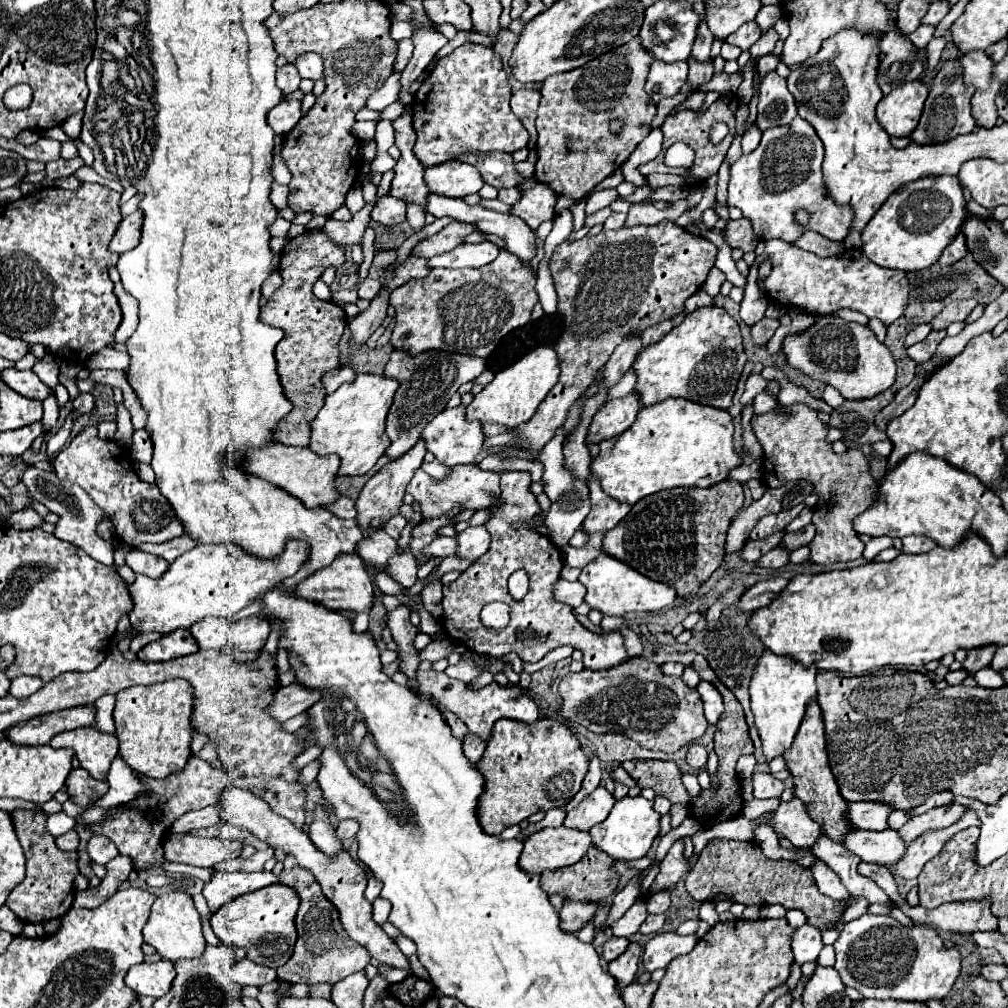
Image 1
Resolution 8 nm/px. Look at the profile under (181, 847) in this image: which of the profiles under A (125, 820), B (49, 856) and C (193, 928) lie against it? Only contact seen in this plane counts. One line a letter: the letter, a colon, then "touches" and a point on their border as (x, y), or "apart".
A: touches (180, 862)
B: apart
C: apart

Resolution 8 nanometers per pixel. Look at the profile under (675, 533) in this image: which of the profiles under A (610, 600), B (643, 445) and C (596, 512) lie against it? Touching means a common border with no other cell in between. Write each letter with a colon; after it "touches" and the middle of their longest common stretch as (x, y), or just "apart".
A: touches (642, 574)
B: touches (680, 486)
C: touches (619, 521)

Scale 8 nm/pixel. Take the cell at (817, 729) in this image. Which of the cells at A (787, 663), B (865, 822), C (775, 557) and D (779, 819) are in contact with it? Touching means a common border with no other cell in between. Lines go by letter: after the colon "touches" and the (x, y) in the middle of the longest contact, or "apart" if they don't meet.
A: touches (798, 727)
B: touches (846, 818)
C: apart
D: touches (808, 814)

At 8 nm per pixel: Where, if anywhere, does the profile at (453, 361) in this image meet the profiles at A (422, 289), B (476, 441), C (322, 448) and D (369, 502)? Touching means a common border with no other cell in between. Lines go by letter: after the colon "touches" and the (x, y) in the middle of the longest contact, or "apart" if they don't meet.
A: touches (440, 350)
B: touches (430, 420)
C: touches (388, 410)
D: touches (406, 451)

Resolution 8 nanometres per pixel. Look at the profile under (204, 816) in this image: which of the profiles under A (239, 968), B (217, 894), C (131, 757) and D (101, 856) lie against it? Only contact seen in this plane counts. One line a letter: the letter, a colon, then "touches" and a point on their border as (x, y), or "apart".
A: apart
B: apart
C: apart
D: apart

